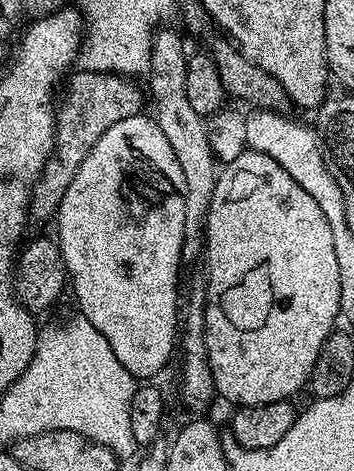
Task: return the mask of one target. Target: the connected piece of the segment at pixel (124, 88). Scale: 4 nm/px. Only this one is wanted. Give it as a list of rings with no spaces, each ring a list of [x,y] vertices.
[[[88,68],[81,70],[74,71],[65,84],[69,94],[68,103],[64,105],[63,114],[60,116],[59,159],[47,172],[47,184],[43,184],[43,196],[47,196],[47,200],[62,202],[65,190],[75,176],[76,170],[81,166],[81,162],[85,162],[85,158],[93,150],[93,146],[97,146],[101,134],[105,134],[109,126],[117,126],[117,122],[140,115],[144,111],[144,89],[142,92],[130,81],[130,77],[120,73],[97,72]]]

